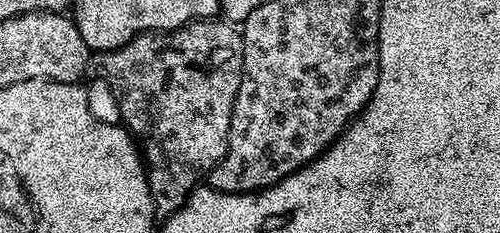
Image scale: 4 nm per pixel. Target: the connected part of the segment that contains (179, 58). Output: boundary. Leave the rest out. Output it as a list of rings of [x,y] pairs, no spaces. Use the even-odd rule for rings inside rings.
[[[214,17],[188,23],[186,27],[180,27],[174,31],[151,31],[144,35],[137,35],[119,49],[102,51],[90,58],[88,70],[101,75],[102,81],[109,86],[109,91],[113,94],[114,101],[117,102],[117,111],[121,114],[122,119],[120,119],[120,122],[124,124],[130,135],[139,140],[139,147],[143,152],[144,162],[147,164],[149,188],[153,198],[153,210],[158,216],[168,217],[174,215],[179,208],[184,207],[185,198],[190,195],[194,187],[198,186],[208,176],[209,170],[215,165],[219,165],[219,161],[227,153],[229,148],[229,130],[231,129],[231,113],[235,105],[235,97],[239,93],[239,85],[241,80],[245,78],[245,70],[241,60],[242,53],[243,41],[241,40],[240,30],[235,28],[234,24]]]

